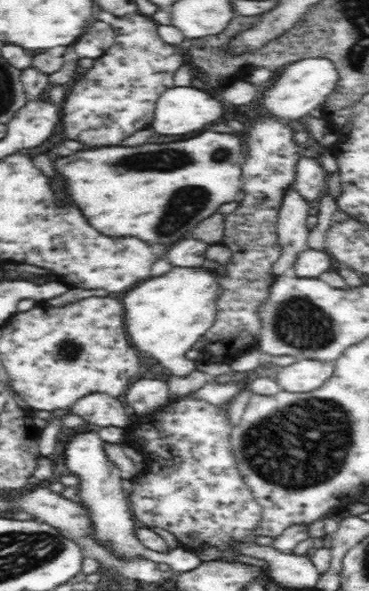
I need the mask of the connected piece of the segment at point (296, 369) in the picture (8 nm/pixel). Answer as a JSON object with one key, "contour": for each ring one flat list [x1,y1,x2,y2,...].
{"contour":[[298,359,289,367,279,367,273,378,284,391,310,393,320,389,333,375,334,367,332,362]]}

